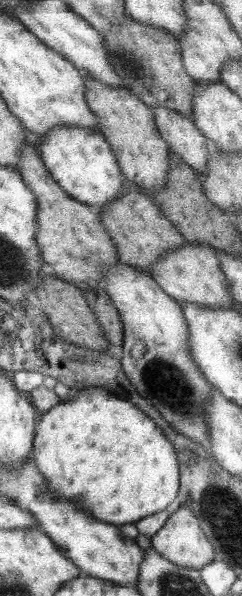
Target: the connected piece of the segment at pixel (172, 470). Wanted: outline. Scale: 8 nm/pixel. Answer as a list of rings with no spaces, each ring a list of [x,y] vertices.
[[[88,387],[86,391],[80,390],[80,395],[78,395],[76,399],[61,401],[56,407],[49,409],[42,415],[37,425],[37,436],[35,437],[34,444],[34,461],[38,463],[38,467],[42,469],[44,477],[48,479],[48,485],[50,485],[50,489],[54,491],[54,495],[66,497],[66,499],[72,501],[72,503],[76,503],[76,499],[80,499],[82,507],[84,507],[90,515],[98,517],[100,521],[110,522],[117,527],[126,525],[126,523],[135,524],[145,517],[153,516],[155,513],[160,513],[160,511],[168,509],[168,507],[174,503],[174,499],[178,497],[178,493],[180,493],[181,463],[178,461],[178,453],[176,453],[174,445],[168,441],[168,437],[164,435],[164,431],[162,431],[144,411],[140,411],[140,409],[138,409],[134,403],[130,403],[130,401],[122,401],[122,399],[114,397],[114,395],[108,393],[106,389],[92,389]]]

